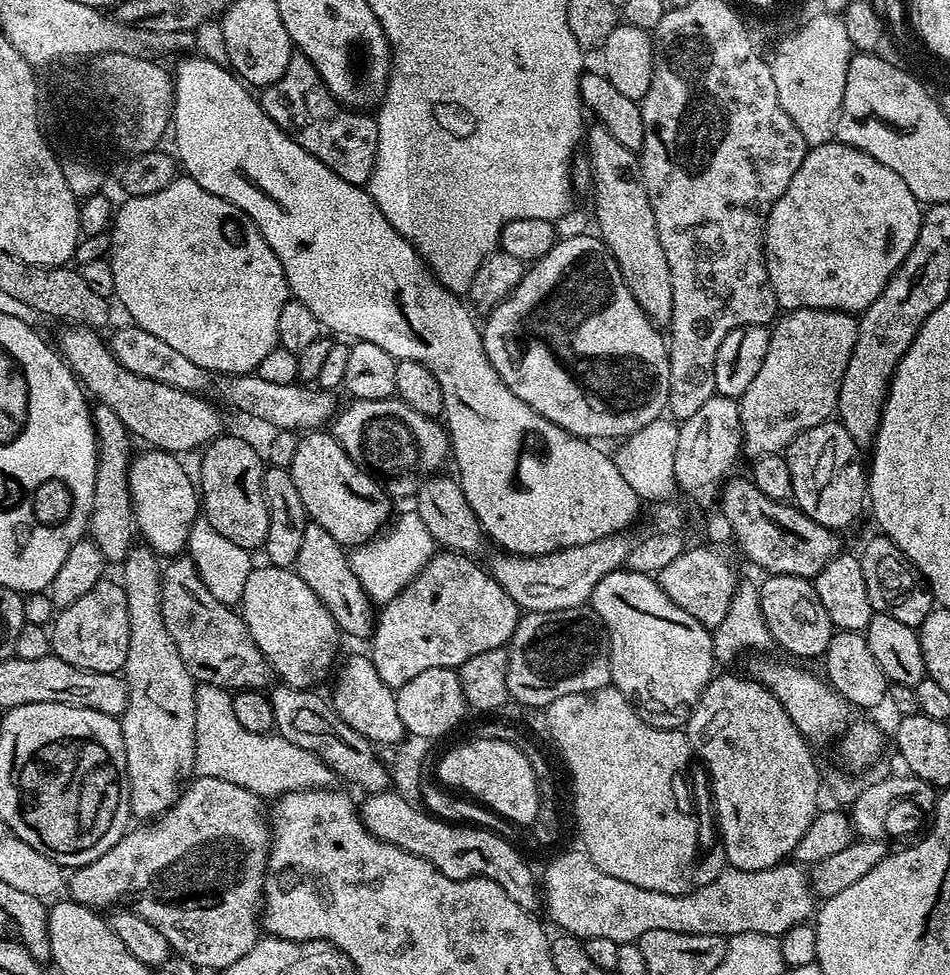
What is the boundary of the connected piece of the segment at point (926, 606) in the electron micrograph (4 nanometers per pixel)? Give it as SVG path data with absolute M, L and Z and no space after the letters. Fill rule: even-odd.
M876 534L873 540L866 541L864 549L859 549L858 555L862 566L862 578L866 578L866 594L870 594L873 613L890 614L890 618L898 618L898 622L906 622L906 626L919 629L926 614L932 612L934 601L932 591L928 588L918 566L914 566L914 562L910 562L910 558L906 558L906 554L902 554L902 550L898 550L898 546L894 546L892 539L883 534Z

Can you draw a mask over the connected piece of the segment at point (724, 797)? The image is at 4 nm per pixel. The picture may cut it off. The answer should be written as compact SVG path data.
M713 675L690 714L686 735L693 753L704 759L712 779L712 796L716 799L716 820L724 839L722 855L725 861L738 870L766 870L785 863L795 853L802 834L806 834L821 807L820 772L816 769L809 741L796 729L778 698L747 675Z

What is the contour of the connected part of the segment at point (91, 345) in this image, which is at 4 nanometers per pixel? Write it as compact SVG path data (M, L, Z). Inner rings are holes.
M83 326L65 328L68 329L61 334L60 344L58 343L58 350L65 363L81 385L93 397L97 396L95 399L99 403L110 406L110 410L122 418L129 433L137 441L145 440L148 443L145 445L161 452L181 454L180 452L192 452L196 447L199 449L207 446L221 435L221 409L211 399L183 392L150 378L142 378L138 374L130 374L130 370L126 370L126 366L114 358L105 337L100 337L101 333L97 329Z

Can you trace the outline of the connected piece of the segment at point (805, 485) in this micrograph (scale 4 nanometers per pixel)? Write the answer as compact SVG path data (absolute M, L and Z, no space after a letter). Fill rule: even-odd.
M832 418L799 432L786 449L795 507L827 528L850 527L866 508L866 464L860 461L860 452L852 433Z

